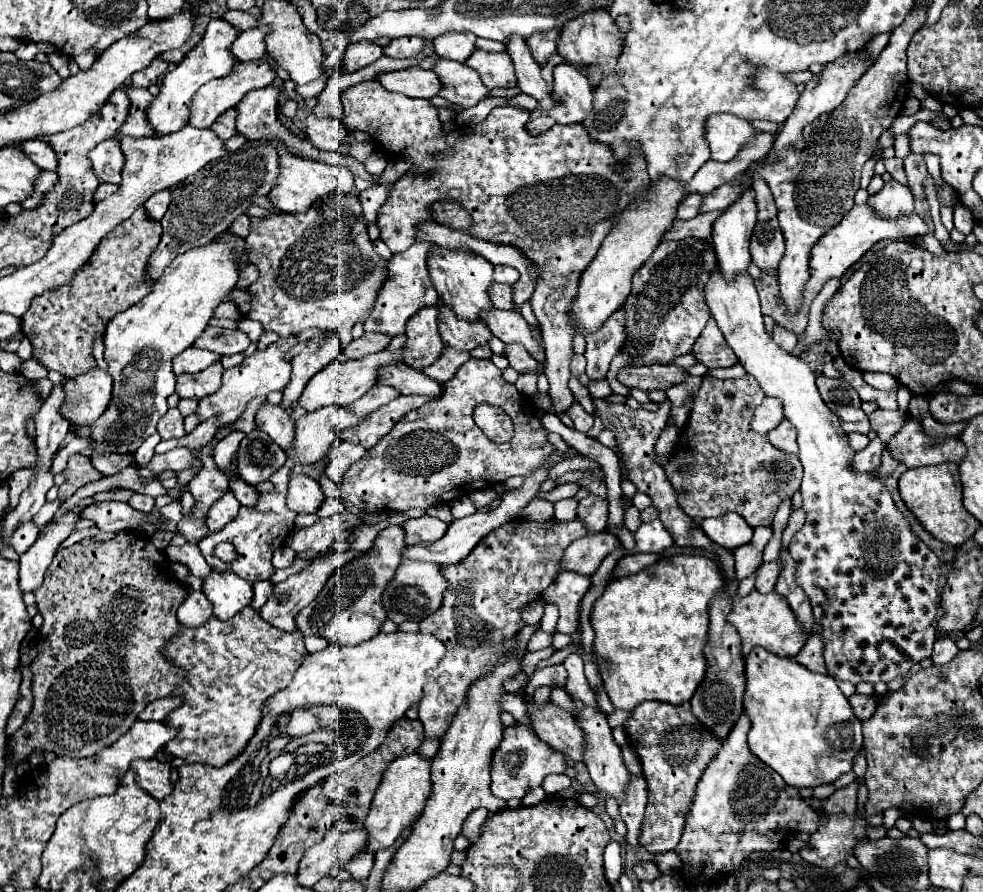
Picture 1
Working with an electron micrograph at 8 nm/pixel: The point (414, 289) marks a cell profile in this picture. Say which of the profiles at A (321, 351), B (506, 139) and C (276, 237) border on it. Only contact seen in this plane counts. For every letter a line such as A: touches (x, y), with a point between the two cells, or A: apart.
A: apart
B: touches (406, 249)
C: touches (377, 291)

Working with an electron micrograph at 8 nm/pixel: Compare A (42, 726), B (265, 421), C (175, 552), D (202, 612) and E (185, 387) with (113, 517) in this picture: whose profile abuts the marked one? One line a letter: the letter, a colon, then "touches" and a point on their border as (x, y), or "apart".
A: touches (129, 528)
B: apart
C: apart
D: apart
E: apart

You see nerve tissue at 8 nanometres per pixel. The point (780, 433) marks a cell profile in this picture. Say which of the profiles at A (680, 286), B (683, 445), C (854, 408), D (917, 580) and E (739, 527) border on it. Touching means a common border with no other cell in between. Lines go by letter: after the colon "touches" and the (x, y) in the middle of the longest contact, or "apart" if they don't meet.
A: apart
B: touches (779, 449)
C: apart
D: touches (797, 432)
E: apart

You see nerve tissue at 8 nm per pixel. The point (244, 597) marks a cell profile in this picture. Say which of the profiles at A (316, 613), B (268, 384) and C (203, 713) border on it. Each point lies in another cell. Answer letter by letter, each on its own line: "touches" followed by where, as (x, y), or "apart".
A: apart
B: apart
C: touches (230, 617)

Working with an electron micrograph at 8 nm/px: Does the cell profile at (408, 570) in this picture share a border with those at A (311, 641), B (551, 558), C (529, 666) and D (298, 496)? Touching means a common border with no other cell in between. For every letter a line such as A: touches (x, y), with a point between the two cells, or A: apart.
A: apart
B: touches (442, 595)
C: apart
D: apart

